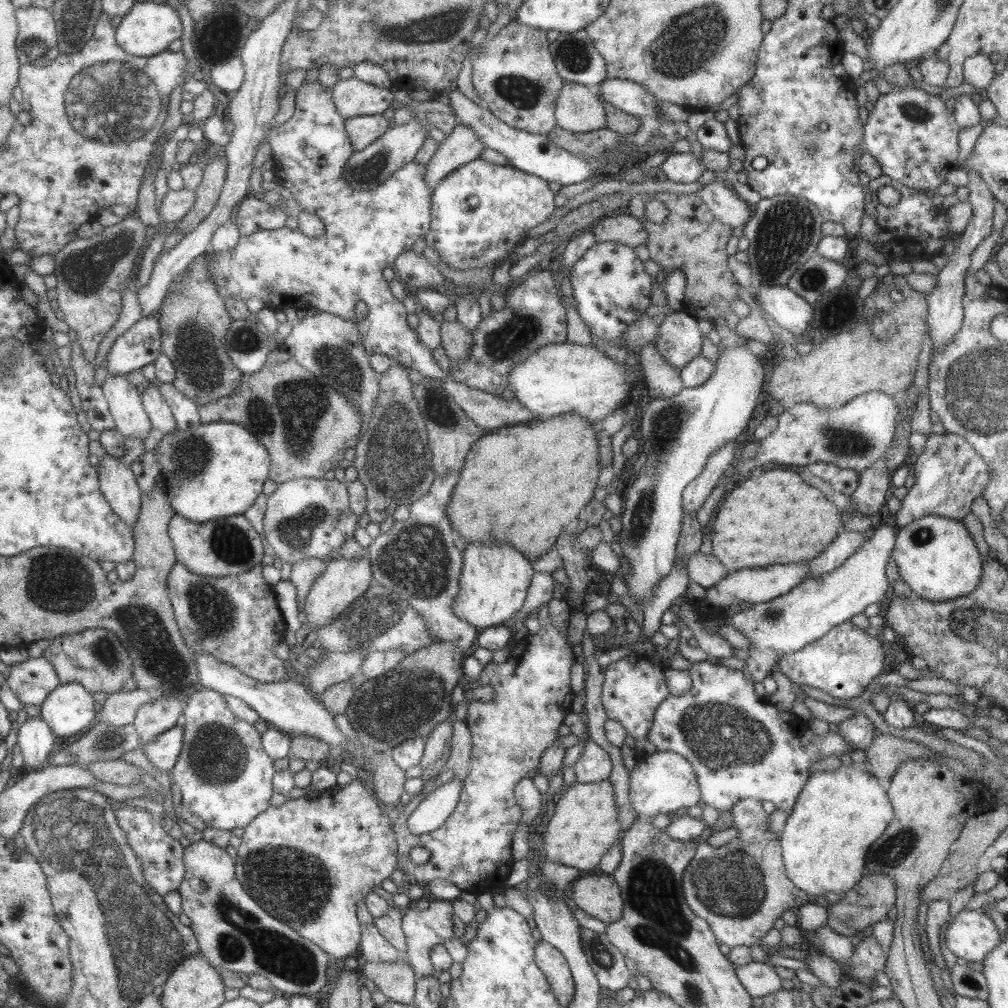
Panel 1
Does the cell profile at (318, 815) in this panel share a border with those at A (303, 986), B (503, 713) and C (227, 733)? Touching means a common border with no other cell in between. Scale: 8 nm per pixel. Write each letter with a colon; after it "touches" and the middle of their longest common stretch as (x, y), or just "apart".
A: touches (273, 915)
B: touches (395, 843)
C: touches (254, 817)

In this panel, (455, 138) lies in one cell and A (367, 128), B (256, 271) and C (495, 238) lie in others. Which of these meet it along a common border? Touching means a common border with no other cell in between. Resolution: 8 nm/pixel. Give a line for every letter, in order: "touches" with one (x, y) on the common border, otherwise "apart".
A: apart
B: touches (425, 179)
C: touches (453, 169)

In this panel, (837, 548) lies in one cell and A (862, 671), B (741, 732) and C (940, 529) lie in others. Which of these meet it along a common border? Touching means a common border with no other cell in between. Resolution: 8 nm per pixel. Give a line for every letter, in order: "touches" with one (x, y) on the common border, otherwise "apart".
A: apart
B: apart
C: apart

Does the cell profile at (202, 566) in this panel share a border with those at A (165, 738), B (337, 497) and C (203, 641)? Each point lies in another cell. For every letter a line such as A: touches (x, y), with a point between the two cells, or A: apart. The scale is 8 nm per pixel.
A: apart
B: touches (264, 542)
C: touches (211, 575)

